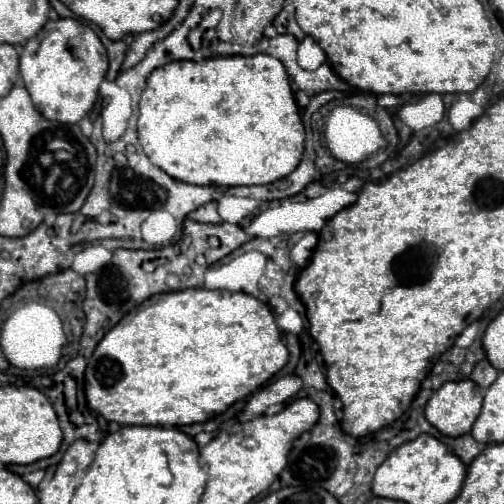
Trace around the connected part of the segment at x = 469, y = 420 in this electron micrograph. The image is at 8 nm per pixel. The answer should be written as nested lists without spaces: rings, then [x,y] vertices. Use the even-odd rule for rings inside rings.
[[[473,380],[445,382],[425,406],[425,418],[445,436],[471,432],[483,404],[483,390]]]

